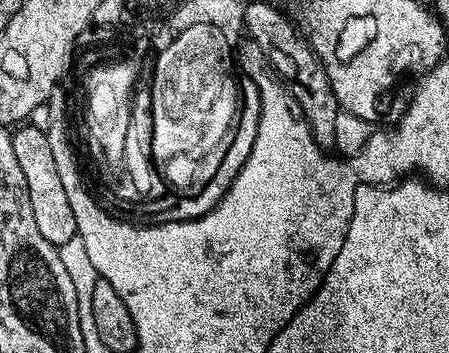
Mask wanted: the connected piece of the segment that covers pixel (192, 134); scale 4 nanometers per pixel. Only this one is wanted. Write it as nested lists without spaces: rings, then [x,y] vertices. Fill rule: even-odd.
[[[200,24],[183,30],[160,49],[151,75],[151,114],[154,115],[152,161],[160,179],[177,191],[171,203],[181,212],[199,212],[205,216],[233,185],[233,179],[253,149],[257,137],[257,123],[261,117],[261,105],[257,102],[241,104],[237,101],[237,80],[233,77],[235,56],[231,42],[215,26]]]

